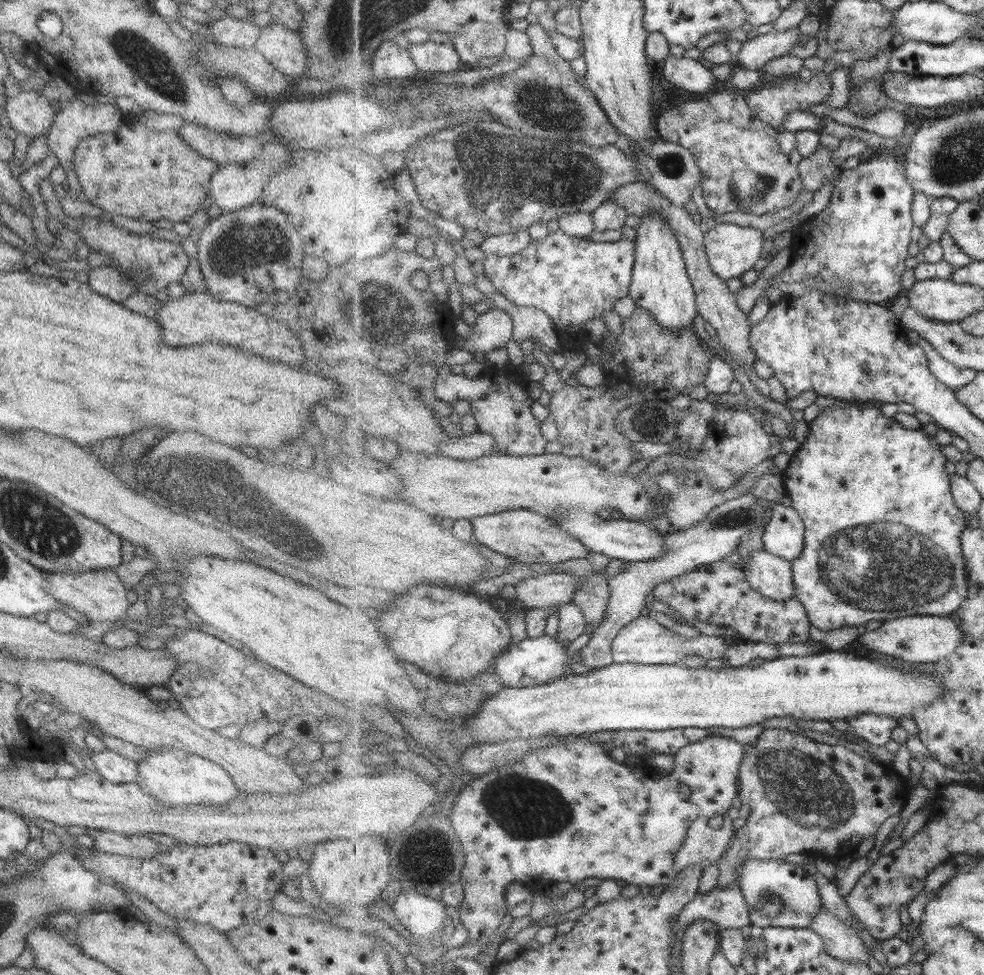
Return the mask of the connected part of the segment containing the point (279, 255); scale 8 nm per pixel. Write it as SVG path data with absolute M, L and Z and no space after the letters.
M250 204L234 211L222 211L216 218L208 218L200 230L196 259L207 290L216 299L234 302L246 307L257 303L279 304L295 294L301 276L302 238L294 224L287 222L287 217L278 209L263 204Z

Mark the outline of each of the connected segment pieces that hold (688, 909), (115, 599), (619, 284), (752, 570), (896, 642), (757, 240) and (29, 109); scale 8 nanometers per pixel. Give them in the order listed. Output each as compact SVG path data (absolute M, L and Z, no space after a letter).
M739 886L697 894L688 902L674 920L674 932L688 927L699 919L713 921L719 929L751 926L750 910Z
M113 569L87 570L79 574L57 574L57 572L44 572L44 580L47 580L45 593L51 595L55 601L75 609L92 623L109 620L125 620L125 609L130 604L127 602L125 588Z
M560 228L545 240L531 240L518 253L498 256L484 252L485 275L495 286L495 296L507 297L517 306L540 308L563 332L569 326L582 328L585 322L614 310L619 300L630 296L635 241L625 237L614 242L594 242L568 235Z
M759 550L749 558L745 574L751 587L766 598L783 602L797 596L793 563L767 550Z
M910 616L882 622L878 629L867 631L859 641L869 650L902 659L911 664L937 663L947 660L961 646L963 631L950 616Z
M719 223L705 233L705 252L715 274L725 281L740 278L743 272L762 264L762 257L768 250L768 242L763 241L763 233L752 227Z
M21 91L17 96L11 96L3 105L5 119L7 119L9 126L17 133L26 134L31 137L39 137L49 132L53 118L57 110L51 108L49 100L35 91Z

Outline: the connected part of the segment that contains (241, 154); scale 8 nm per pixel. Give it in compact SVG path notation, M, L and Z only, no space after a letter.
M185 123L176 128L175 133L191 150L219 165L231 162L244 164L260 154L261 145L254 136L217 133L192 123Z

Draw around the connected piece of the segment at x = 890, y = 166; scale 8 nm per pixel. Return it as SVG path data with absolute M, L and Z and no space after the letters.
M881 150L877 157L863 161L854 169L841 169L839 180L835 184L829 206L811 218L811 230L805 234L805 228L799 228L799 240L805 242L804 248L795 248L789 265L779 274L780 280L787 283L802 282L806 276L817 276L823 280L829 296L837 295L853 300L885 302L887 298L897 297L904 292L901 289L901 276L905 272L911 246L913 230L913 196L916 191L907 183L905 171L899 167L896 154Z

